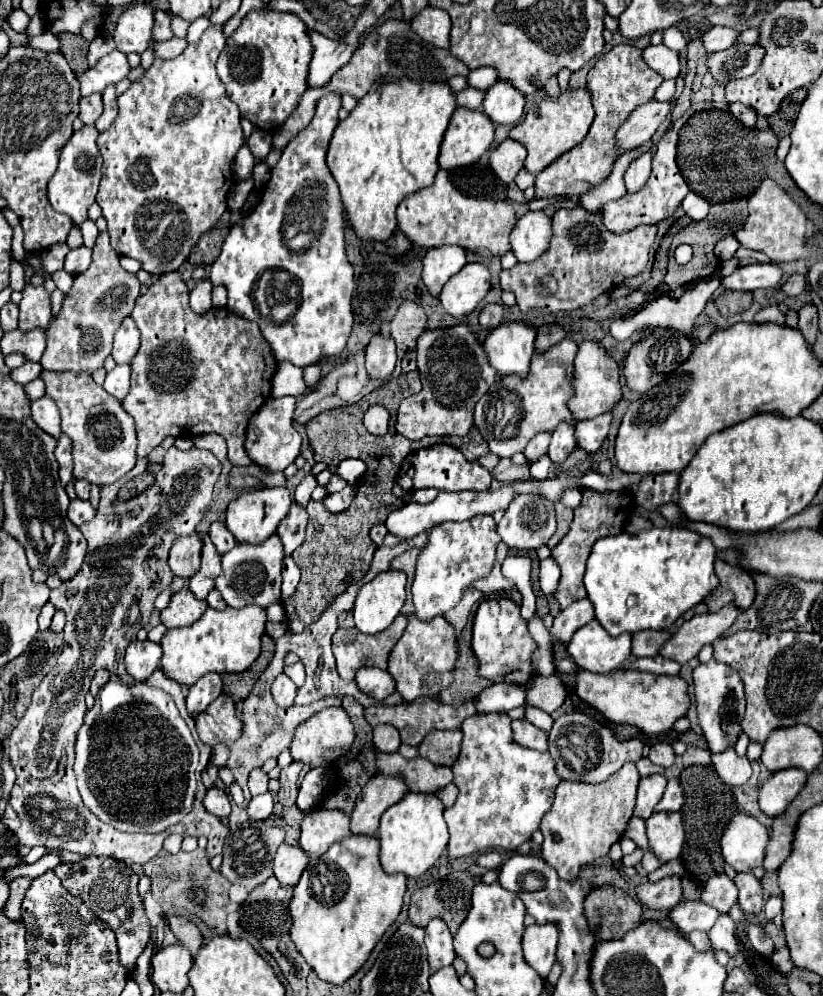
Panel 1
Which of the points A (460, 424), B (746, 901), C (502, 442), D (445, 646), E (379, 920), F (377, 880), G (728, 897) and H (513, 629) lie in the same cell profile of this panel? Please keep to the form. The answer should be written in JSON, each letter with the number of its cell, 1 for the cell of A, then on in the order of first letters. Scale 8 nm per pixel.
{"A":1,"B":2,"C":3,"D":4,"E":5,"F":5,"G":6,"H":7}

